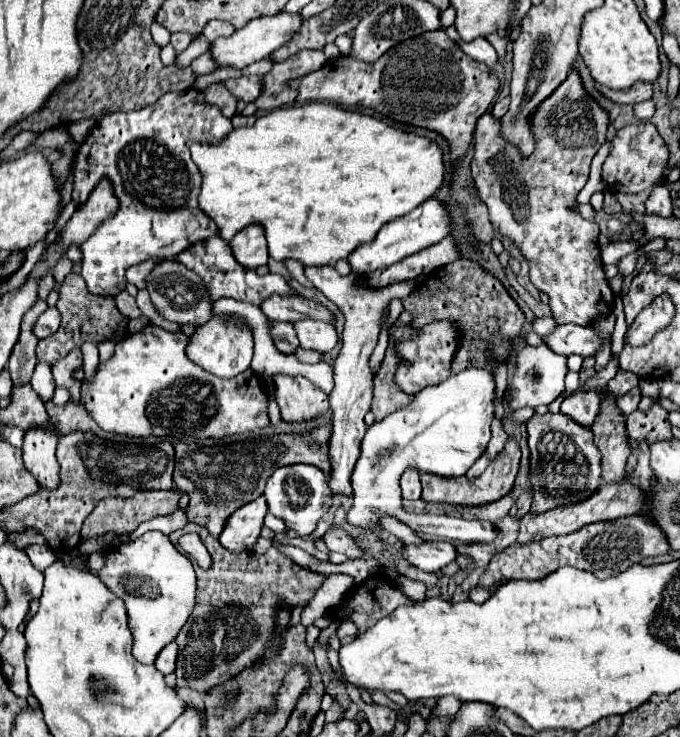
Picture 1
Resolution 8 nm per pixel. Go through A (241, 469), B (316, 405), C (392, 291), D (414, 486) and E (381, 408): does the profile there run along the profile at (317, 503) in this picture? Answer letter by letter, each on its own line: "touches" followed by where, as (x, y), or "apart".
A: touches (293, 464)
B: apart
C: touches (328, 486)
D: apart
E: apart

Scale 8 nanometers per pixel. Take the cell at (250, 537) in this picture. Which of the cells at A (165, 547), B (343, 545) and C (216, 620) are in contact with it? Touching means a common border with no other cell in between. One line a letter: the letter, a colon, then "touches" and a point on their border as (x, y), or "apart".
A: apart
B: apart
C: touches (229, 550)

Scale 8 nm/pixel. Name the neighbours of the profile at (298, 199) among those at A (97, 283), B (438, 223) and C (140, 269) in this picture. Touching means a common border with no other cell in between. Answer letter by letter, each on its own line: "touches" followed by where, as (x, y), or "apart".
A: touches (201, 175)
B: touches (384, 225)
C: apart

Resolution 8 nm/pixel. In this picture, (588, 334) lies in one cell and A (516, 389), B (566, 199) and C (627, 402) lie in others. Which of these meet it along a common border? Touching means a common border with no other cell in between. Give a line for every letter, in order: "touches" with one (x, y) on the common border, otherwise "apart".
A: touches (553, 351)
B: touches (575, 323)
C: apart

